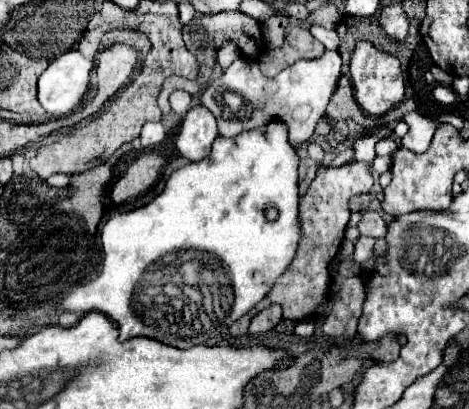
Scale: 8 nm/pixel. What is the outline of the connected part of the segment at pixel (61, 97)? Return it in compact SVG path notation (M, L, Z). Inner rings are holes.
M70 50L42 72L38 80L38 100L52 118L70 114L90 88L90 60L78 50Z

